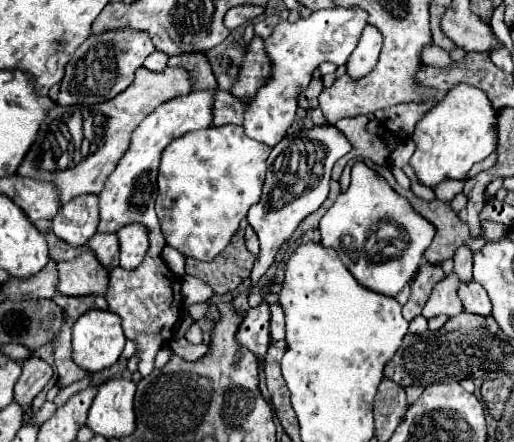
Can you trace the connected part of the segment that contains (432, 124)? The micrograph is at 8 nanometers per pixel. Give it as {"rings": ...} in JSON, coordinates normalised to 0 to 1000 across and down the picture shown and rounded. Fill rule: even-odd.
{"rings":[[[901,188],[901,192],[889,192],[881,206],[874,206],[874,215],[858,233],[850,233],[842,242],[842,251],[835,251],[819,269],[819,278],[807,283],[807,296],[800,310],[811,328],[811,337],[800,355],[800,378],[819,419],[846,428],[866,405],[905,405],[912,382],[920,378],[920,369],[940,364],[947,351],[955,351],[963,342],[963,333],[967,333],[967,265],[963,265],[963,251],[959,251],[947,215],[936,201]]]}

